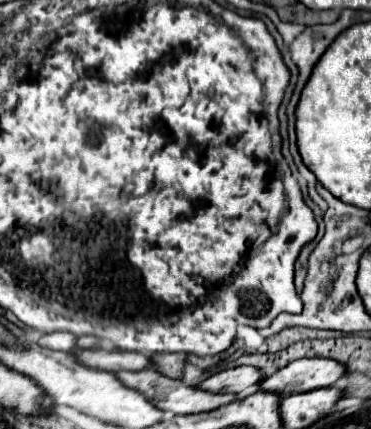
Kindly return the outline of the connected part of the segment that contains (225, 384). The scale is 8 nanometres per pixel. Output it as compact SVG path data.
M239 366L239 368L229 368L223 372L213 374L211 378L203 380L199 384L201 390L211 390L217 394L241 394L245 390L251 390L253 386L263 380L263 372L253 366Z

